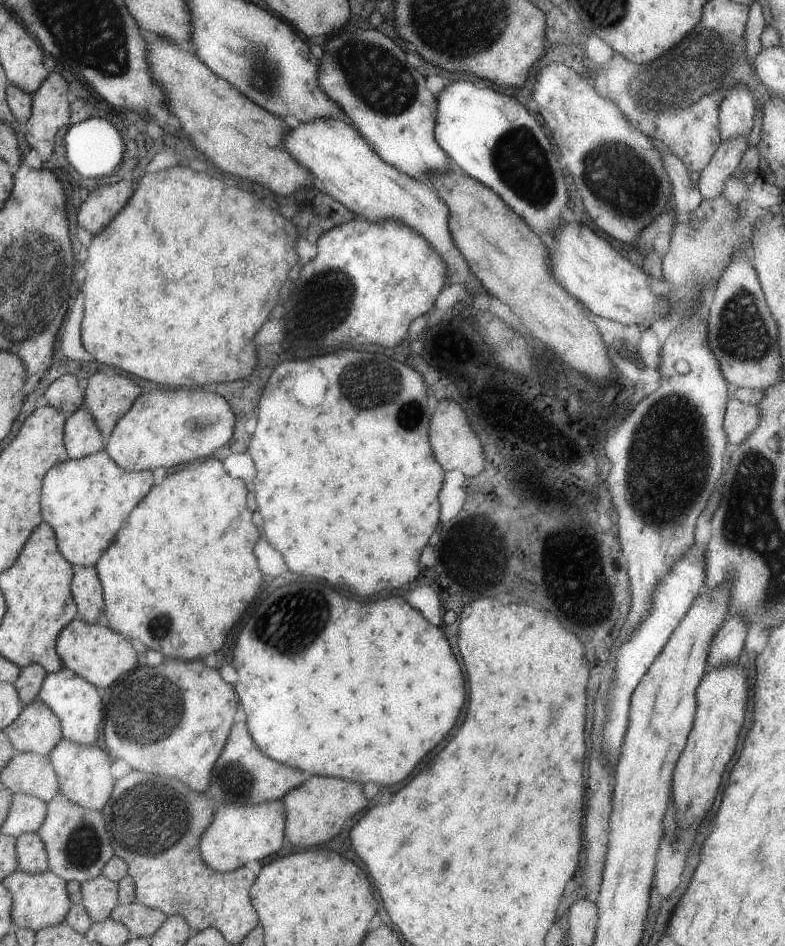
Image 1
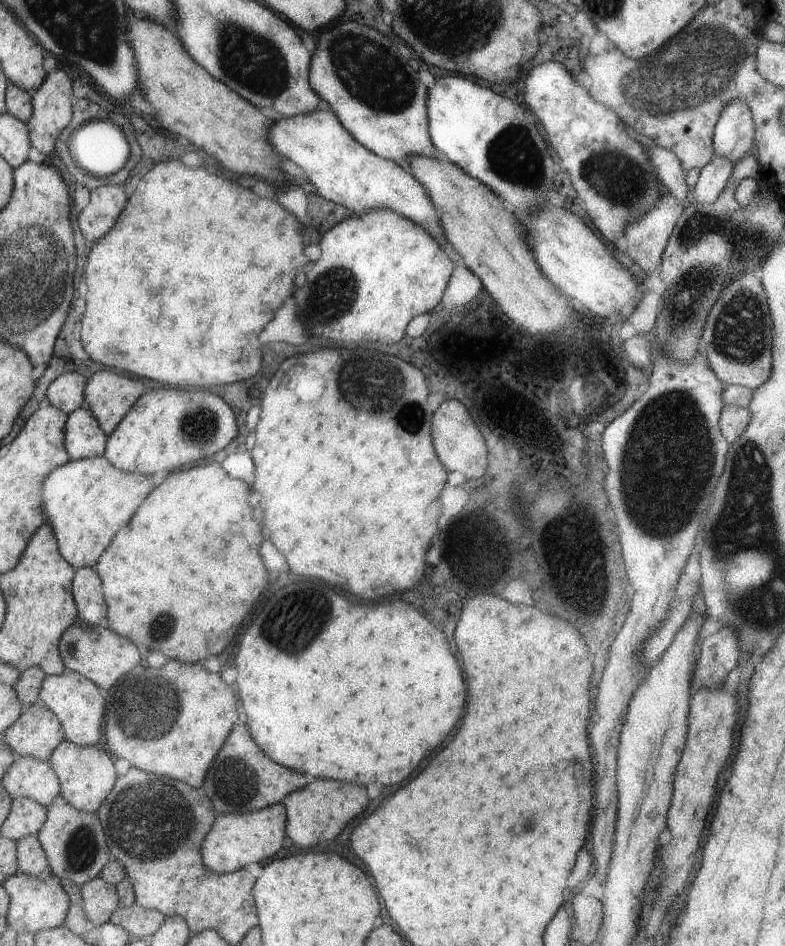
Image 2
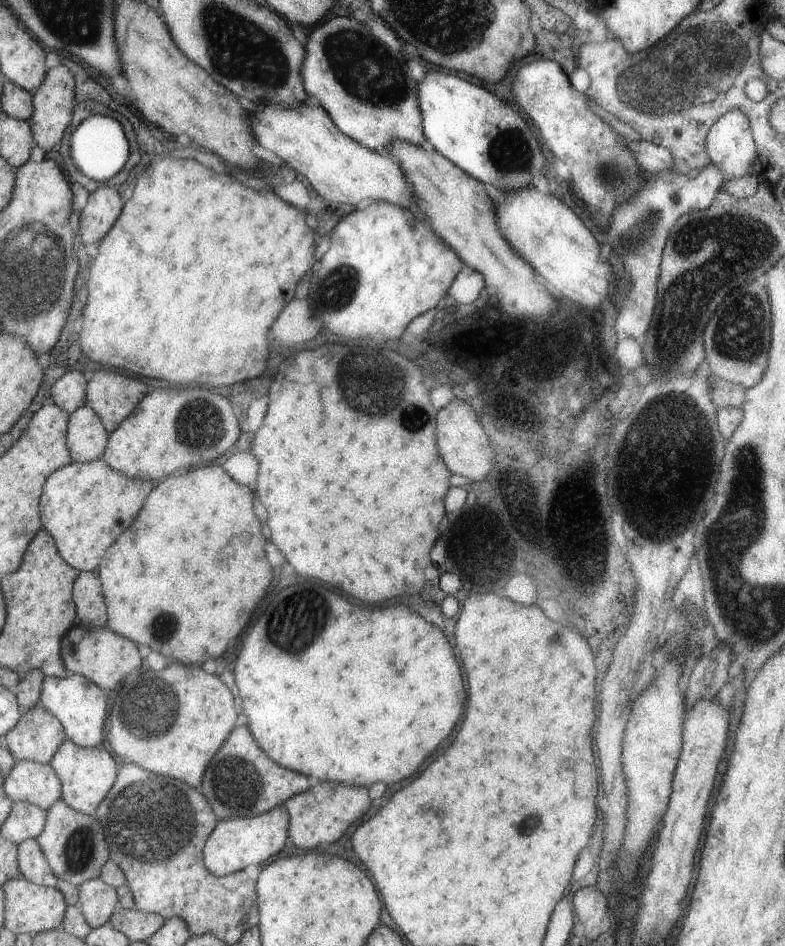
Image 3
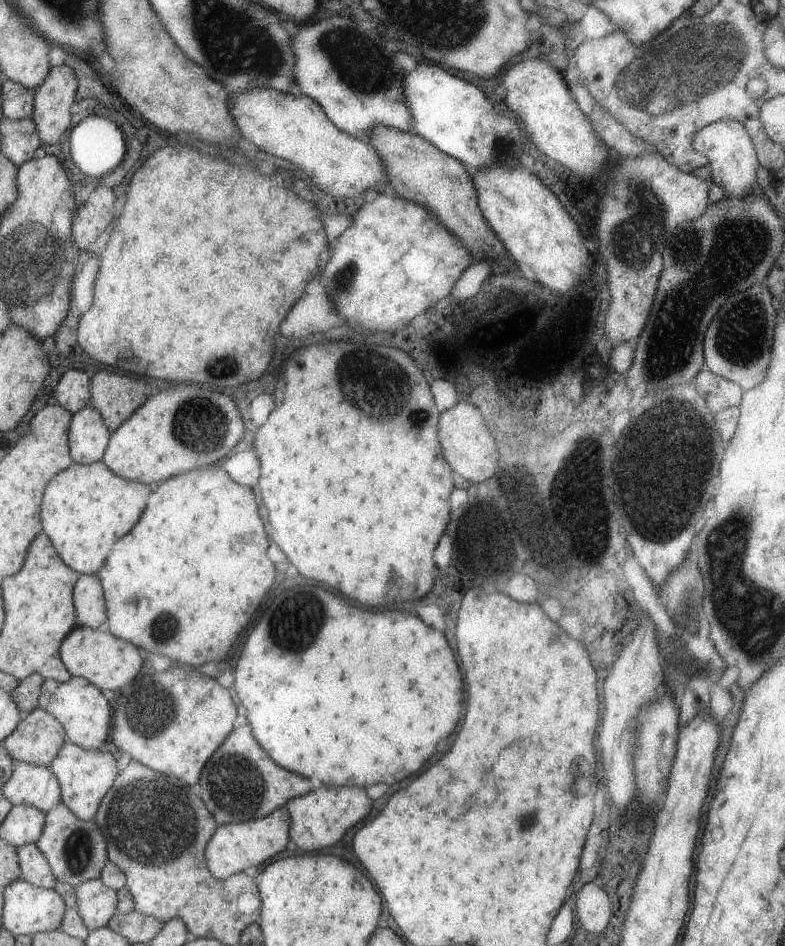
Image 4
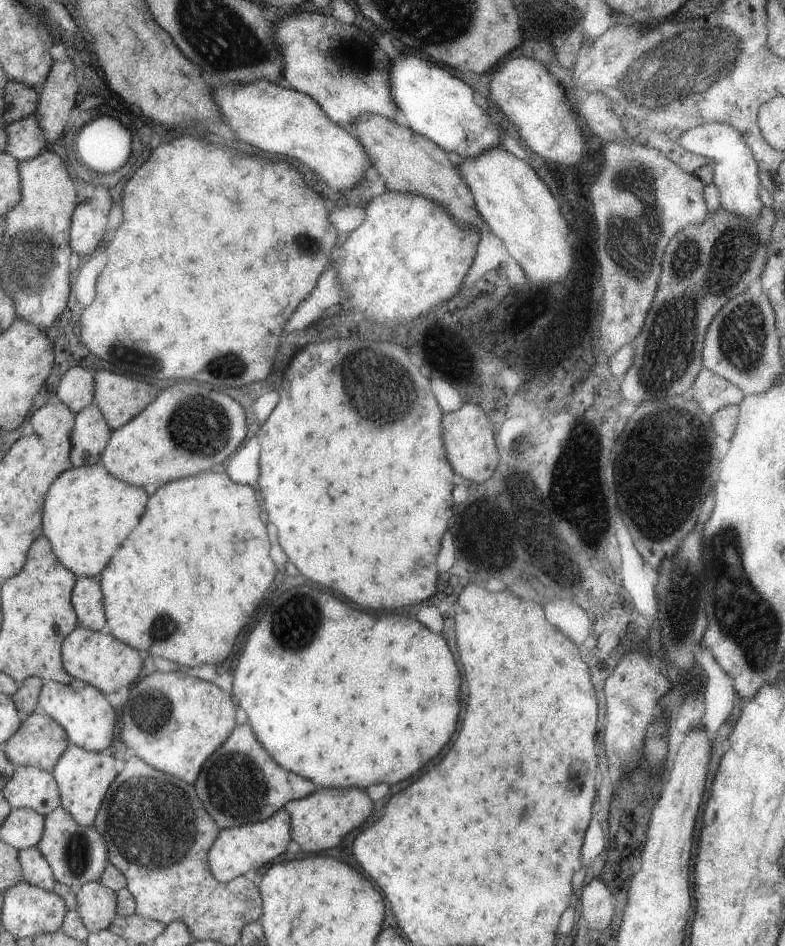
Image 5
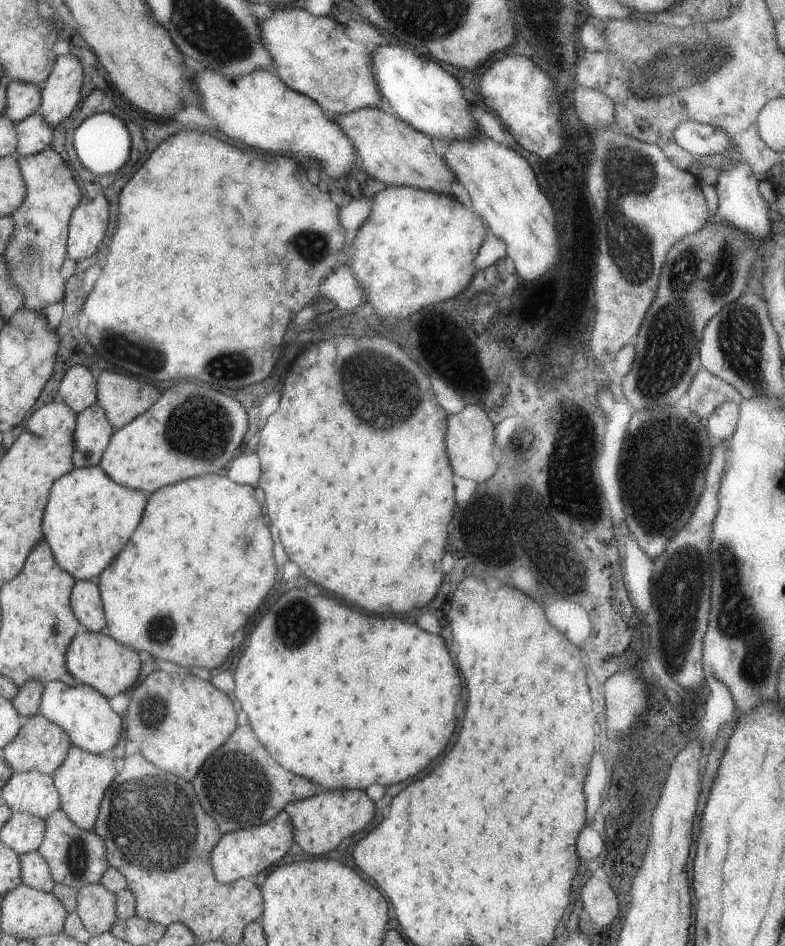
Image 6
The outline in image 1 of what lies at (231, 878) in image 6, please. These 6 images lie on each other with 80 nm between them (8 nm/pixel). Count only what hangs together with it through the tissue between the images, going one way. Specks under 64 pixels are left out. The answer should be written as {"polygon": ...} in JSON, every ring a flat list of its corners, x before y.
{"polygon":[[281,799,251,806,216,805,211,824,203,831,199,850,201,860,213,870,224,873,243,867,246,862,258,862,277,852,283,842,285,809]]}

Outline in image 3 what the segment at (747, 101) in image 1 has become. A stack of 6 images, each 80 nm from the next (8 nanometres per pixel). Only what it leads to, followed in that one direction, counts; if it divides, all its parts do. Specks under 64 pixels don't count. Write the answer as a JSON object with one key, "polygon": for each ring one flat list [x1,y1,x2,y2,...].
{"polygon":[[739,109,728,110,709,127,704,138,704,145,710,163,718,167,725,178,736,179,751,174,751,167,756,156,756,146,750,122]]}

